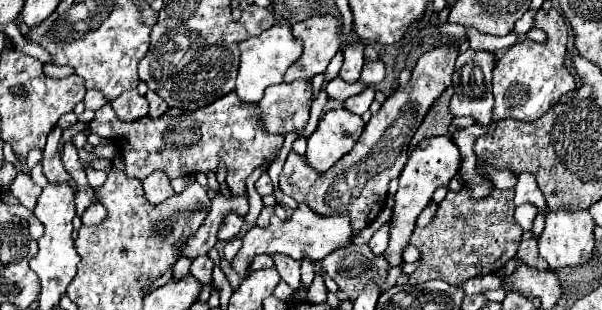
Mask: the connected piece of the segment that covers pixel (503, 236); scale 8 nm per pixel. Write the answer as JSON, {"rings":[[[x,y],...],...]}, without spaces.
{"rings":[[[467,188],[457,194],[449,192],[439,204],[431,224],[415,228],[411,244],[421,252],[421,266],[409,276],[409,284],[415,286],[427,280],[443,280],[447,284],[461,286],[473,276],[497,272],[517,254],[523,230],[513,215],[516,208],[514,190],[499,192],[493,188],[491,196],[483,200],[473,200],[467,194]]]}

